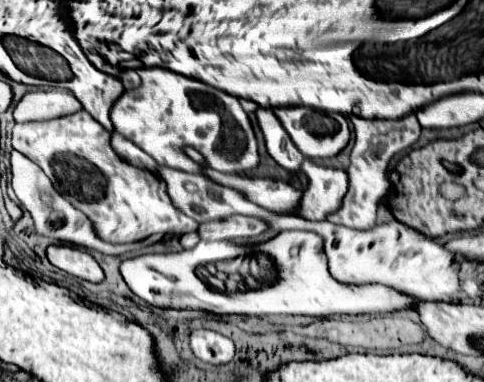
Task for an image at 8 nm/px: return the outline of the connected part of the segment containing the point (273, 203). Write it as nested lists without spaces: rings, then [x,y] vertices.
[[[185,147],[185,153],[197,163],[201,163],[201,167],[203,167],[201,173],[205,173],[205,177],[215,179],[215,183],[235,187],[251,203],[255,203],[255,205],[259,205],[267,211],[288,214],[293,213],[299,205],[299,197],[301,197],[303,191],[293,189],[287,182],[265,179],[265,177],[245,177],[245,175],[219,173],[219,171],[213,171],[205,163],[205,159],[201,159],[201,154],[192,147]]]

